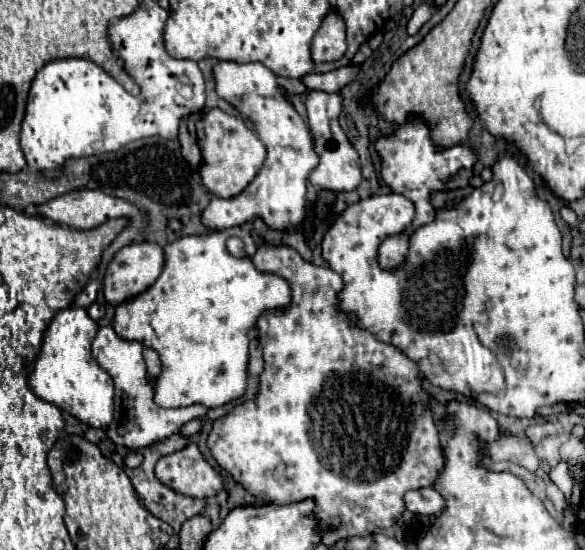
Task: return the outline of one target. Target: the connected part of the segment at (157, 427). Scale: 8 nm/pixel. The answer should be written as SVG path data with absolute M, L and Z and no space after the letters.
M113 326L99 328L99 332L93 340L93 346L91 346L91 354L97 360L97 364L113 378L115 394L121 396L119 420L115 420L107 428L107 436L119 446L125 446L129 450L147 448L147 446L161 442L161 440L169 438L171 434L179 432L179 428L183 424L187 424L189 420L203 418L209 410L203 404L193 404L193 406L185 406L185 408L161 408L161 406L157 406L153 402L155 380L149 380L147 366L143 362L143 344L137 340L119 338L117 332L113 330Z

